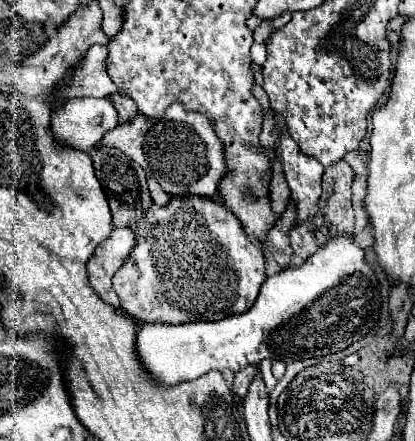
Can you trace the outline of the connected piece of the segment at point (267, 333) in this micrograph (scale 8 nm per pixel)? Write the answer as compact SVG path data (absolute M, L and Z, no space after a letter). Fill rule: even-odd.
M350 236L332 238L300 268L286 268L270 278L260 288L254 306L236 316L228 316L218 322L188 322L188 324L142 324L138 330L136 350L140 362L150 376L168 386L184 380L196 380L210 370L238 372L248 364L260 364L264 358L294 362L306 358L320 358L332 352L346 350L350 344L364 338L378 322L380 314L380 286L374 270L364 262L364 250L358 248Z

